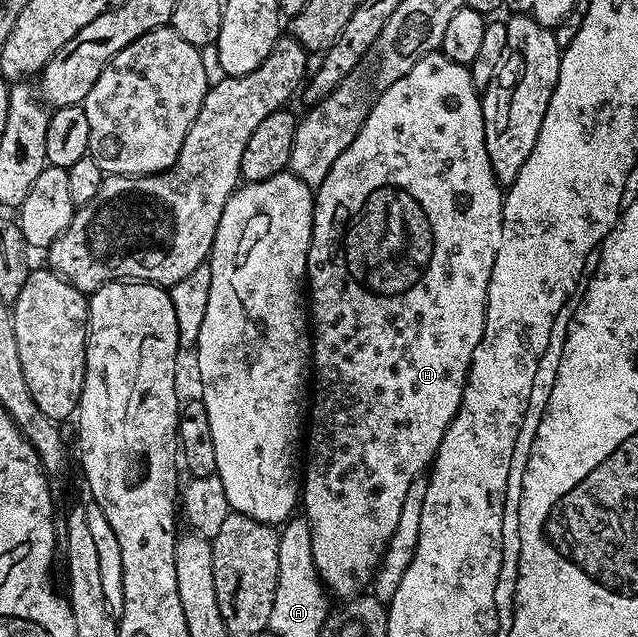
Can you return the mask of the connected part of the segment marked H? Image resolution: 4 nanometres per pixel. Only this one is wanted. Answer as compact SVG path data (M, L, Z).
M433 53L422 57L422 61L418 61L410 73L406 73L406 77L398 77L398 81L379 93L381 95L369 106L368 116L360 126L358 137L354 137L342 157L334 161L326 181L315 188L314 206L310 211L306 287L310 292L310 301L312 297L310 363L314 375L316 371L316 392L312 395L312 401L310 397L312 428L306 431L308 468L304 471L302 484L302 511L304 507L303 514L312 531L317 573L324 587L333 596L336 594L340 601L361 594L371 584L386 545L390 537L394 537L398 516L402 514L402 501L406 501L406 489L410 489L410 485L429 470L450 421L458 413L474 349L478 349L478 341L482 341L490 273L494 269L494 257L502 237L504 220L505 192L502 184L494 177L494 169L486 153L482 95L474 85L471 70L463 63L450 61L450 57L442 53Z

